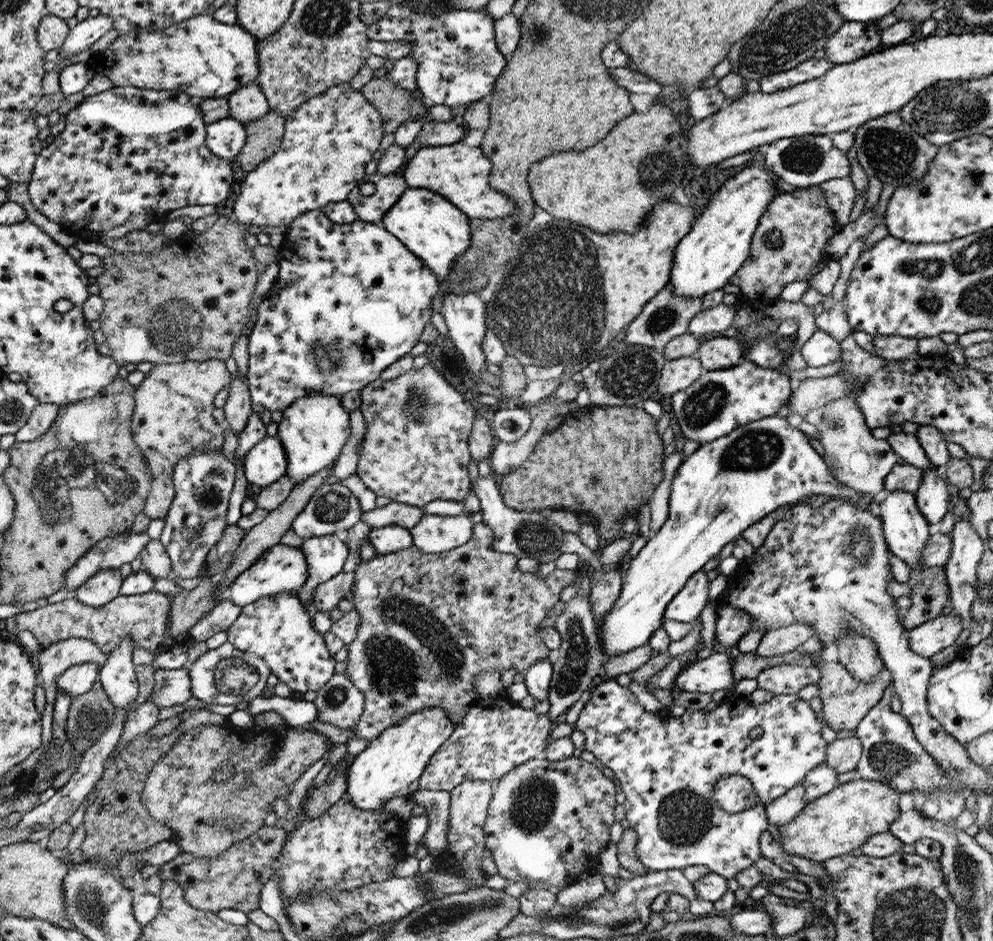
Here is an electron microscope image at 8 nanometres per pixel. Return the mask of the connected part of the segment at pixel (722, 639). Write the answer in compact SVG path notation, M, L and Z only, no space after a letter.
M722 607L715 622L715 641L710 644L713 653L725 652L738 643L739 639L749 630L749 623L754 622L752 615L742 609Z

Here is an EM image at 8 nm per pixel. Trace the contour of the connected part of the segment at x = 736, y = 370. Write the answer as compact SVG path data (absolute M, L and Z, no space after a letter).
M748 360L726 370L704 371L688 388L671 396L671 415L676 418L684 438L708 443L750 421L776 415L789 401L790 380L788 375L780 373L778 367L760 368Z

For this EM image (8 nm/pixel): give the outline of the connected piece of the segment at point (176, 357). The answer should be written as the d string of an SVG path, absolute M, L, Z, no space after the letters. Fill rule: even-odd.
M222 216L211 228L203 231L192 240L176 240L176 244L186 246L186 256L180 256L178 268L174 260L174 242L164 250L152 252L116 252L102 258L104 272L97 276L99 295L105 300L100 315L100 331L106 338L110 356L120 366L127 363L152 362L158 364L176 364L184 361L205 361L208 359L226 360L232 354L232 346L240 338L245 328L249 305L253 298L259 274L256 269L252 249L246 245L245 234L248 224L240 224L230 216ZM188 264L194 272L182 272Z

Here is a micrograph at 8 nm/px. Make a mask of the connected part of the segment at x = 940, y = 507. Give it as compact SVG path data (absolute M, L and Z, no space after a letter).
M934 465L923 470L923 477L915 492L915 499L920 512L928 524L938 524L948 510L952 486L944 477L943 468Z

